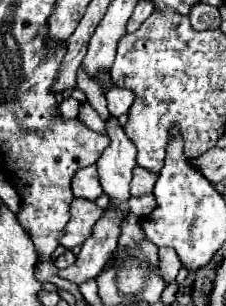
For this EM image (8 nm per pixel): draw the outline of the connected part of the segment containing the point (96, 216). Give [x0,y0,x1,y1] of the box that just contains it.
[61,199,103,249]

